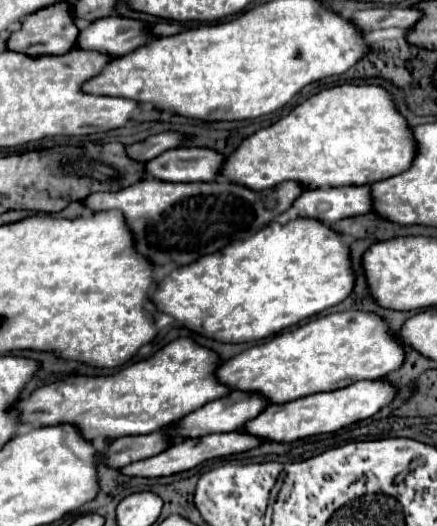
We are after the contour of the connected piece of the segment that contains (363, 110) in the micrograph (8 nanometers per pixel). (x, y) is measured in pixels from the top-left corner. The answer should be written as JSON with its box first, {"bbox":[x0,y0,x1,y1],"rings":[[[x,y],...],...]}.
{"bbox":[220,85,416,191],"rings":[[[338,85],[316,93],[274,125],[246,137],[238,149],[224,159],[220,175],[230,183],[238,183],[252,191],[264,191],[284,181],[296,181],[310,189],[372,185],[404,171],[412,163],[414,151],[416,147],[410,127],[406,127],[404,117],[394,109],[388,91],[378,85]]]}

